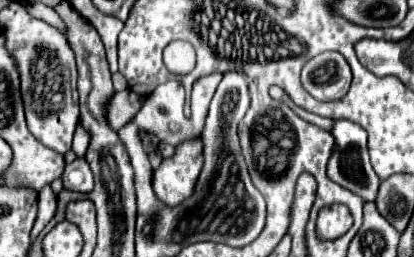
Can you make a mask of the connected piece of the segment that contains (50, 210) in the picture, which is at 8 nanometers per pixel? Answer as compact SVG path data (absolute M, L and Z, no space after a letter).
M44 186L40 190L40 210L38 210L38 218L36 218L36 224L34 224L34 230L32 230L32 240L42 232L42 228L54 218L56 214L56 208L58 208L58 198L52 190L52 186Z

